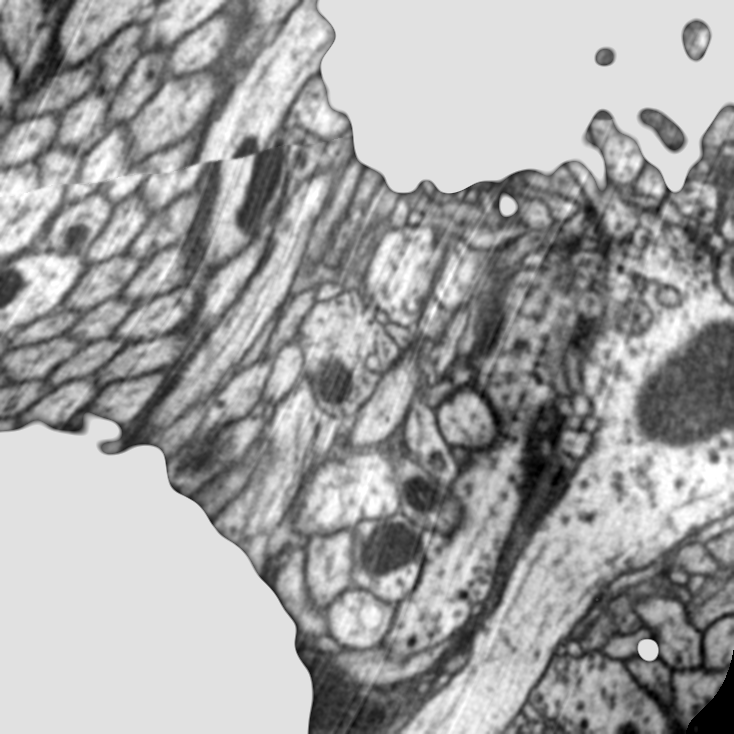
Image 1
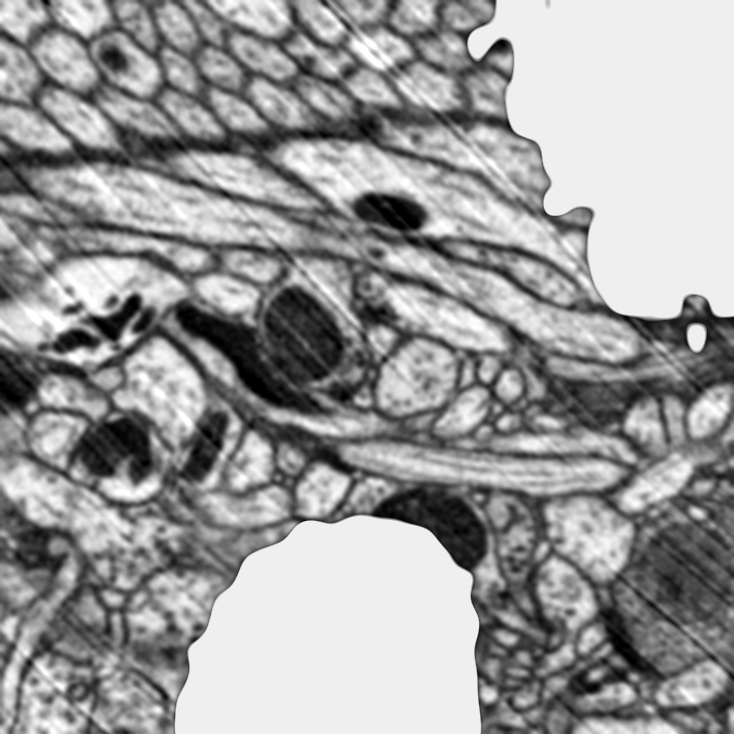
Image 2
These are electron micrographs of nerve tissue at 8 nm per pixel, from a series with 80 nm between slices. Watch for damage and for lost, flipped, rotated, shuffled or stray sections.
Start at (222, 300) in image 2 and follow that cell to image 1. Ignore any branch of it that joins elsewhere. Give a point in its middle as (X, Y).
(288, 364)

